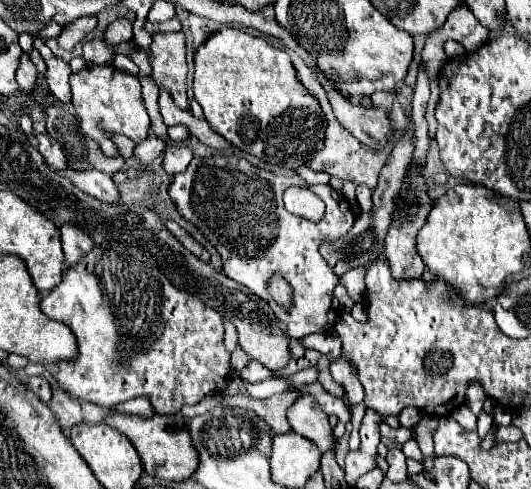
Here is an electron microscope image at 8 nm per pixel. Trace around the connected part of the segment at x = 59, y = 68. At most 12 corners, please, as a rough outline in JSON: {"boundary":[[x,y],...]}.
{"boundary":[[41,37],[33,47],[47,63],[47,85],[63,103],[71,101],[71,67],[55,61]]}

